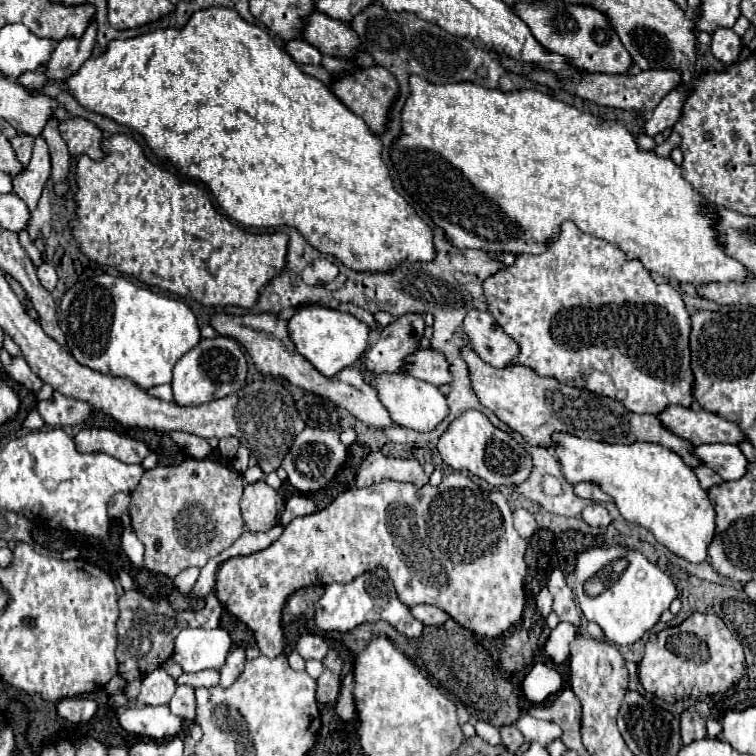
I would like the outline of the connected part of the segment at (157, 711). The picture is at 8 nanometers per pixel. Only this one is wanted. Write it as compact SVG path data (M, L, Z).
M147 705L147 707L129 707L123 713L119 713L119 725L127 733L163 739L173 737L179 731L181 719L175 717L167 705L159 707Z

